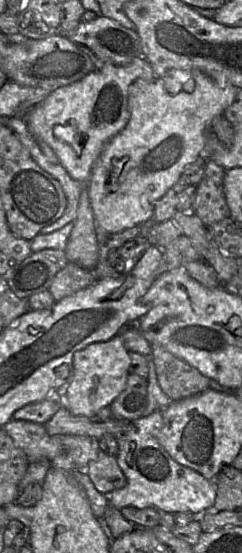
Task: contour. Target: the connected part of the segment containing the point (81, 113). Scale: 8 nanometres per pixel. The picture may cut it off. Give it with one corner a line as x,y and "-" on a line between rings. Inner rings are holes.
135,58
123,66
105,63
81,80
52,91
24,121
35,140
51,147
70,177
87,185
102,150
127,124
129,87
139,78
155,78
150,63
144,58

